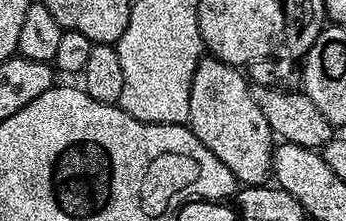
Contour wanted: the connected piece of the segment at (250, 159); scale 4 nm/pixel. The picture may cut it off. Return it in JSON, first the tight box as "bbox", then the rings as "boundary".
{"bbox":[187,57,275,187],"boundary":[[[212,57],[199,60],[191,77],[187,125],[195,137],[199,137],[199,141],[203,141],[203,145],[207,145],[207,149],[227,165],[238,184],[259,187],[270,178],[275,136],[267,125],[267,117],[263,117],[259,105],[255,105],[248,78],[232,63]]]}

